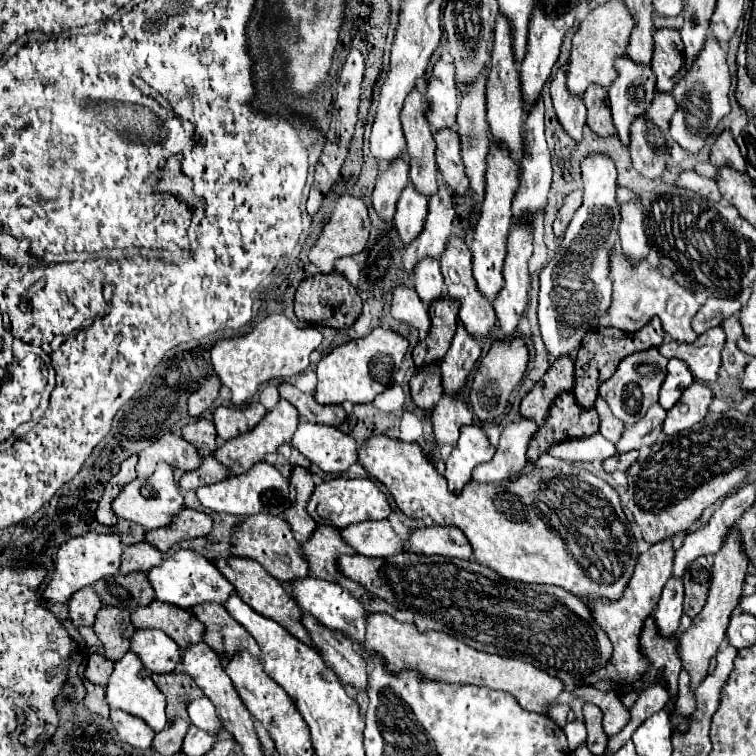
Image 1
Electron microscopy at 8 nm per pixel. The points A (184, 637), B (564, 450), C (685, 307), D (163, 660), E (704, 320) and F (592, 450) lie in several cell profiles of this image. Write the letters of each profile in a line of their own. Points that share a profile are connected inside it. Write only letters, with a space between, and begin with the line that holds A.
A
B F
C
D
E

